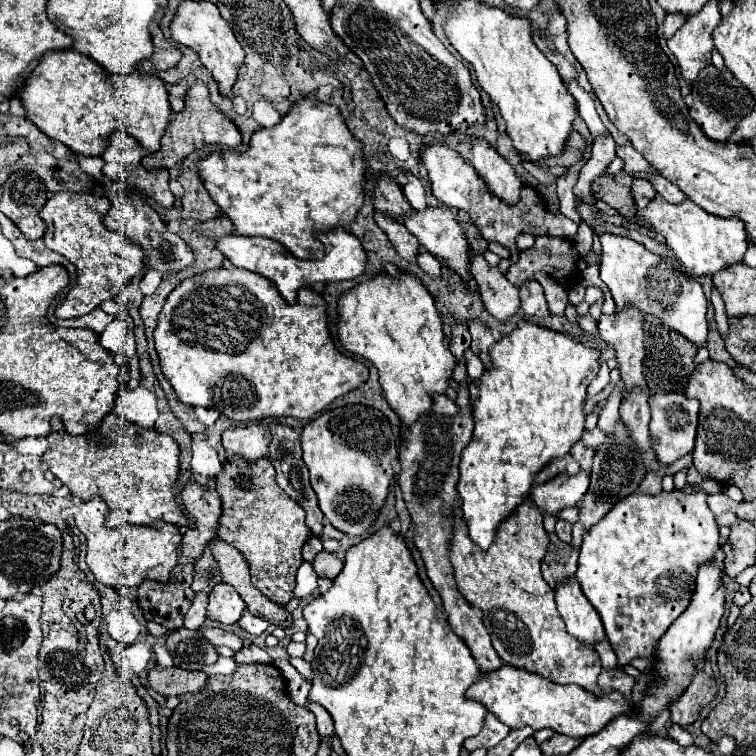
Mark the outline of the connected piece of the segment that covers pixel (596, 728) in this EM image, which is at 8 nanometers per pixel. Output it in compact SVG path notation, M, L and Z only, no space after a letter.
M509 664L501 666L497 672L483 674L481 680L467 690L467 696L481 702L509 728L551 728L557 734L565 734L571 738L585 738L597 734L605 728L607 722L615 720L617 716L633 714L631 702L623 698L619 692L595 696L593 692L587 692L581 686L559 686L543 676L513 668Z

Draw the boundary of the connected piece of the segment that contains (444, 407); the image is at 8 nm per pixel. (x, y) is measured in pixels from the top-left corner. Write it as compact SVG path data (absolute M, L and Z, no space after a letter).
M435 394L435 398L433 398L433 410L439 412L439 414L453 416L455 414L455 402L449 400L445 394Z

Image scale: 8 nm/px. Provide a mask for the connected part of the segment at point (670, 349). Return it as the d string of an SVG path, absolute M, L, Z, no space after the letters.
M645 320L645 350L647 354L643 362L643 374L651 394L683 392L689 374L695 370L695 344L691 344L671 328L665 328L653 320Z

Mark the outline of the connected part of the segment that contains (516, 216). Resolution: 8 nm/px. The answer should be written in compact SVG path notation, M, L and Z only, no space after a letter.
M441 142L425 144L421 150L421 162L427 168L431 192L435 194L435 198L439 202L443 202L447 208L465 210L487 242L499 242L505 248L509 248L511 252L515 252L515 238L521 232L535 234L533 226L537 226L537 236L555 232L555 236L565 238L565 240L573 240L573 236L577 232L577 224L573 220L563 218L561 214L553 216L551 212L547 212L543 208L543 200L539 198L539 194L529 186L523 188L523 196L519 198L519 204L513 204L513 206L503 204L503 200L499 200L495 194L489 192L487 184L479 178L475 168L457 150L449 148L447 144L441 144Z

